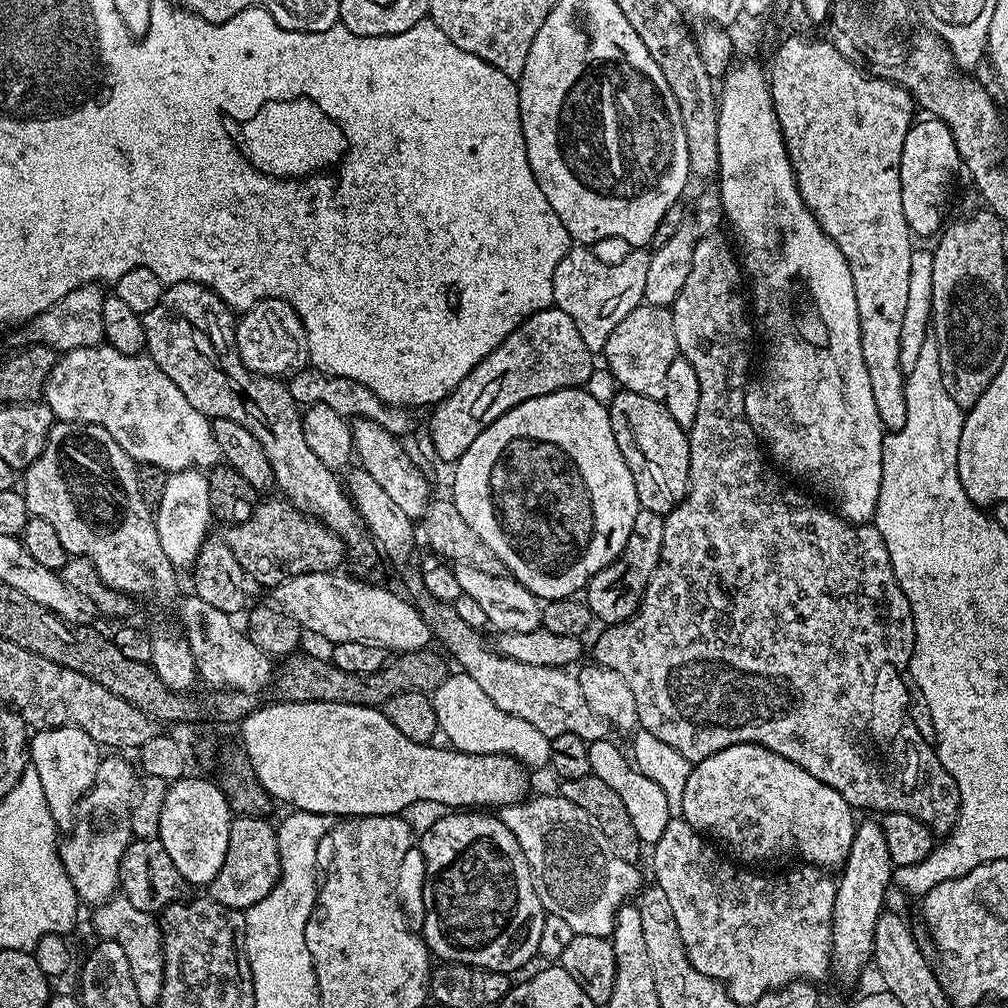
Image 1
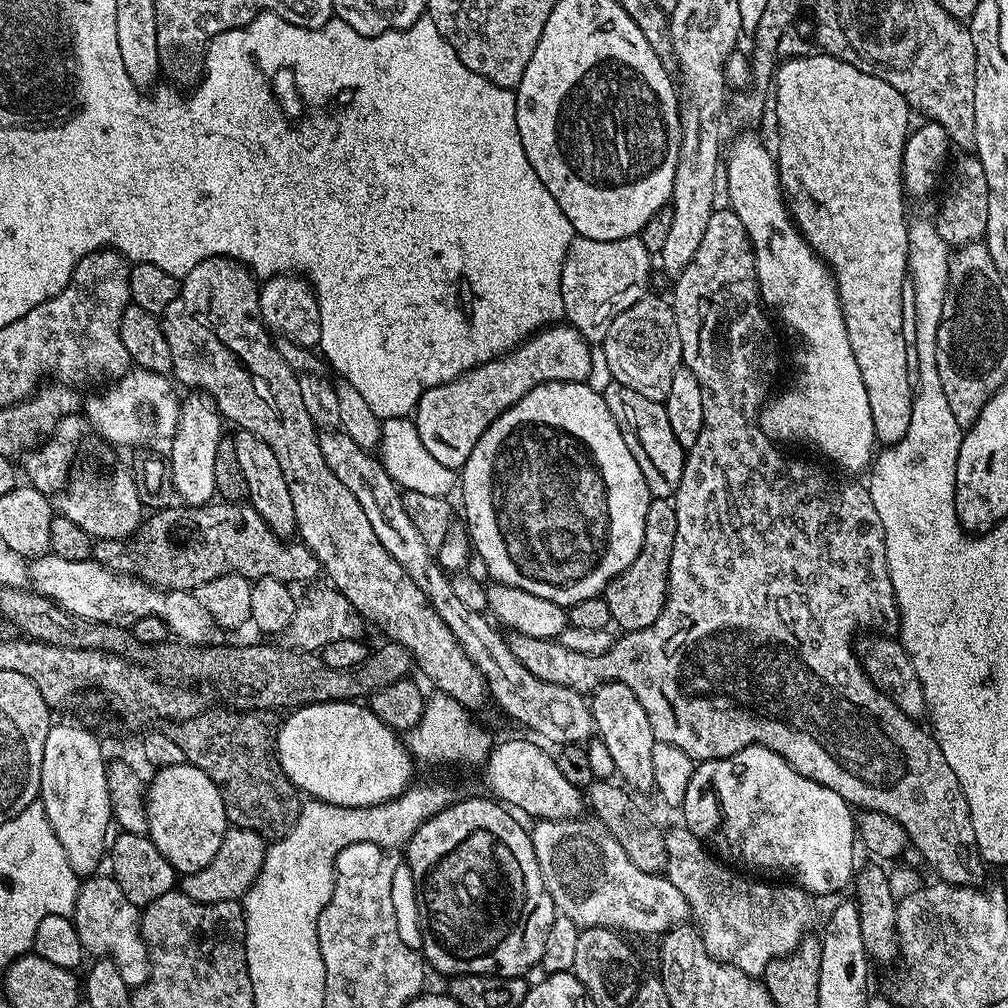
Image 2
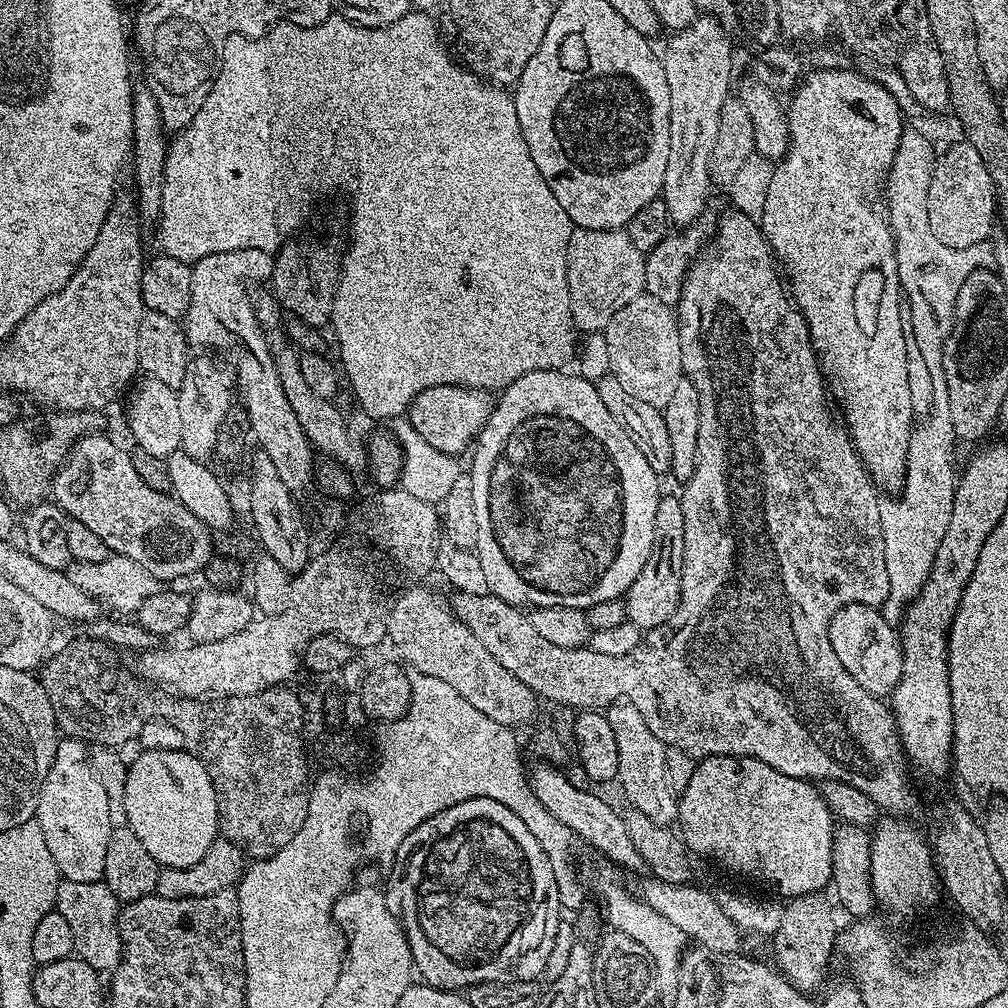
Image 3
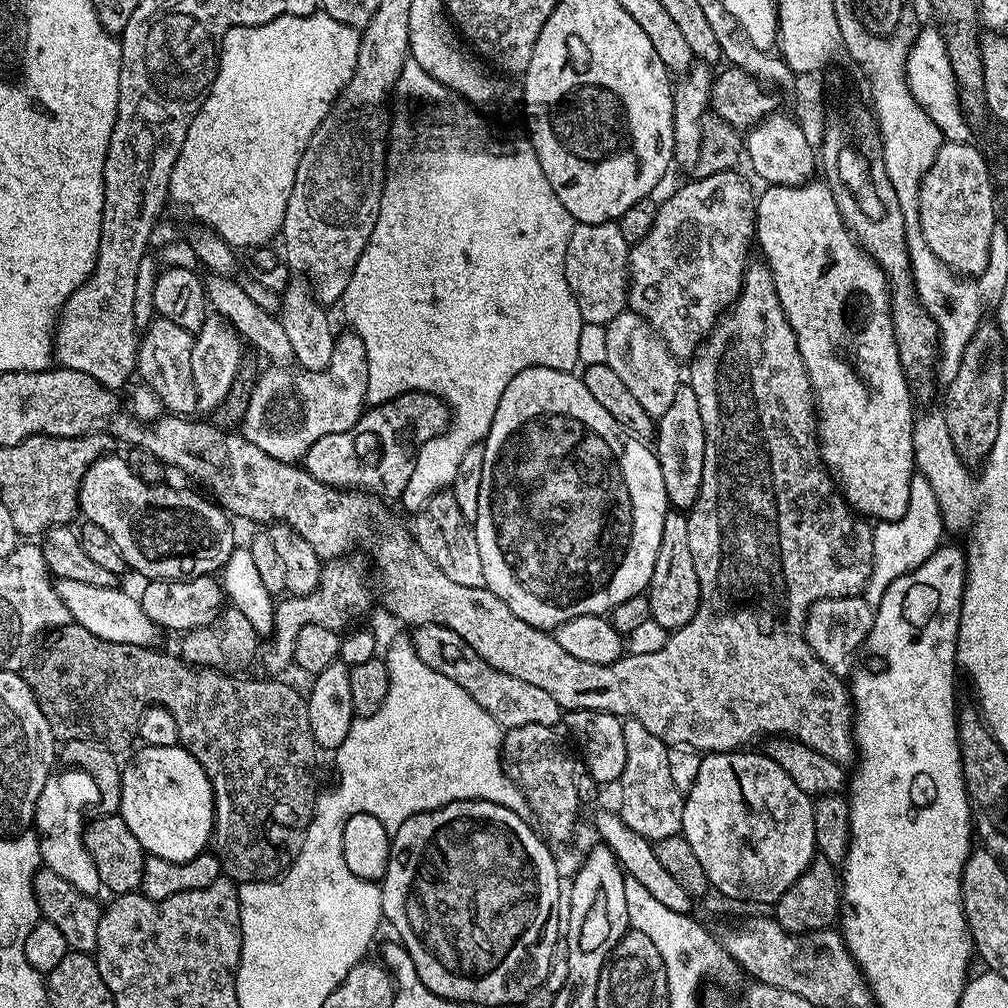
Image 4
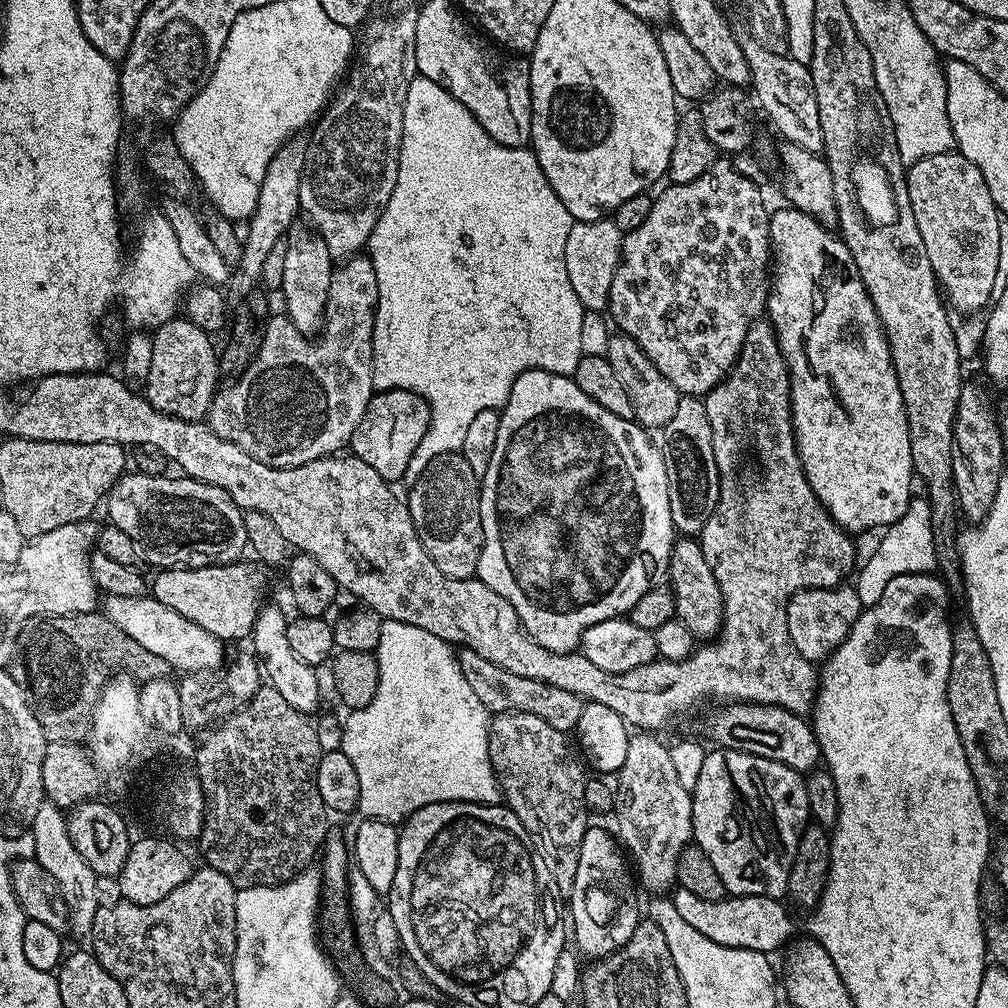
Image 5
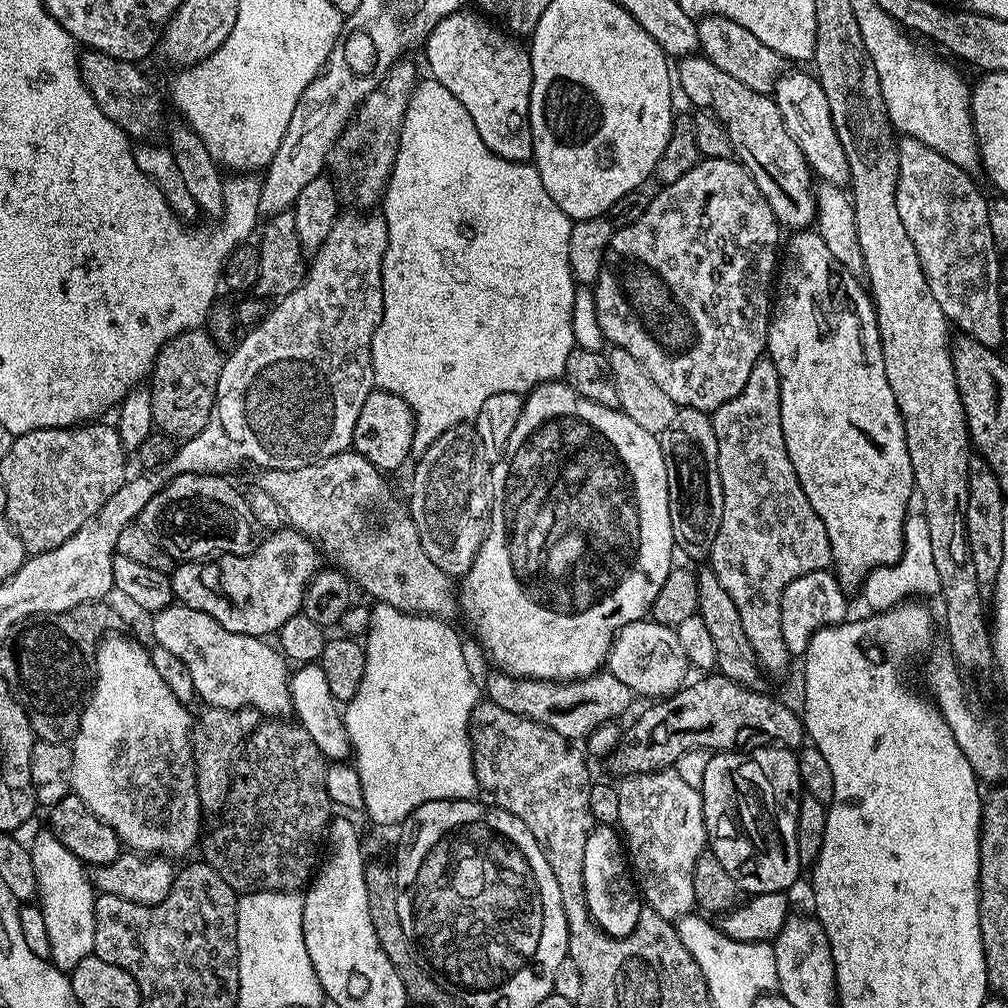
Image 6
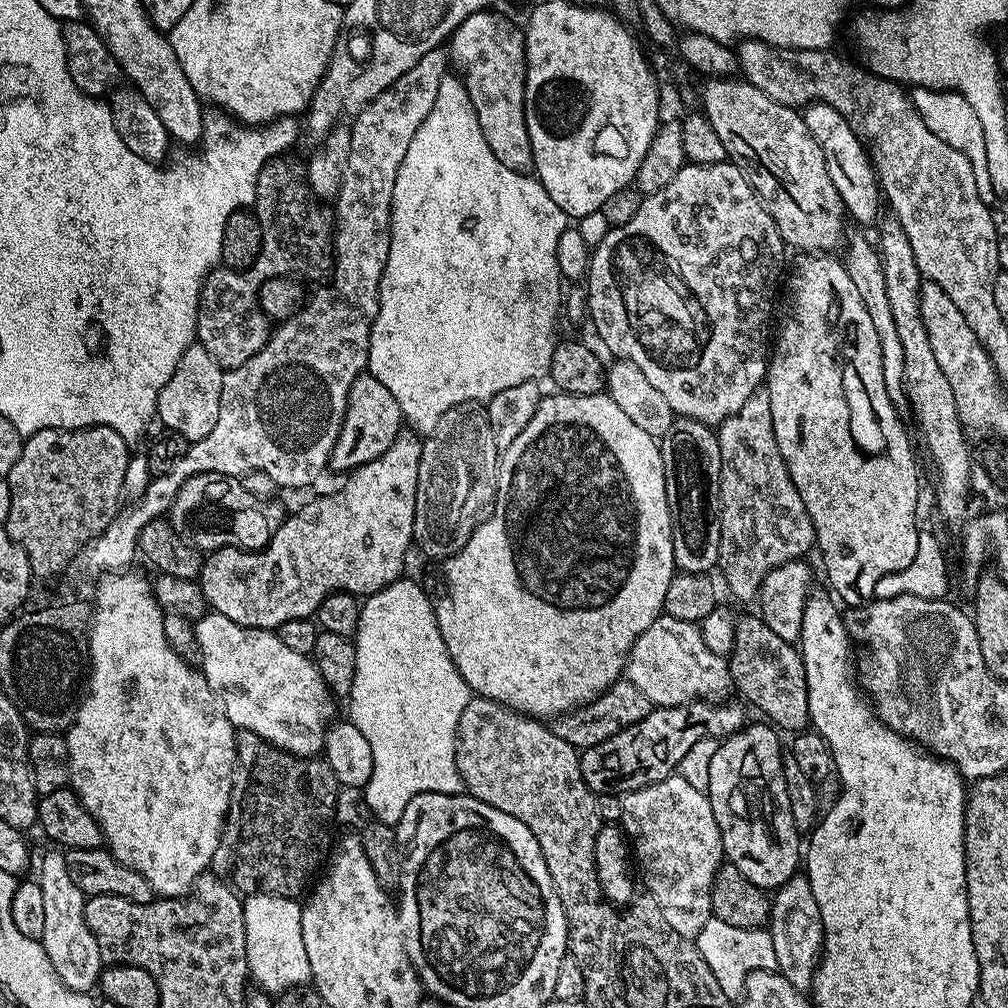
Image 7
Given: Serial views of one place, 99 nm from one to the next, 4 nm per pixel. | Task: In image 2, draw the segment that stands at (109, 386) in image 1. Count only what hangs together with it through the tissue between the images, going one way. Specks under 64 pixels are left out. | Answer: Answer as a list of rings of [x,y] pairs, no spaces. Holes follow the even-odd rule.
[[[133,367],[124,373],[115,382],[109,386],[105,392],[100,392],[97,396],[92,396],[88,401],[83,401],[82,412],[86,417],[91,431],[97,432],[104,440],[109,440],[112,444],[136,444],[132,446],[140,446],[143,440],[148,440],[152,436],[152,424],[148,421],[148,415],[156,412],[156,432],[160,436],[172,438],[175,434],[177,420],[179,418],[179,410],[181,401],[172,393],[173,381],[167,375],[159,372],[148,372],[144,368]]]

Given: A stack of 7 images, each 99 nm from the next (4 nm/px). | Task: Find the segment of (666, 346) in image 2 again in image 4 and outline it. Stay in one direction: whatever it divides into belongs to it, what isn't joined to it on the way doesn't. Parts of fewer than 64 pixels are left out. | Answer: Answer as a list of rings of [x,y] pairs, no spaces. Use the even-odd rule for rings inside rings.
[[[625,310],[617,314],[606,326],[606,364],[618,378],[622,378],[622,383],[630,394],[634,394],[635,400],[641,404],[642,410],[654,418],[659,418],[666,414],[666,410],[674,402],[674,394],[678,394],[682,377],[680,377],[680,368],[677,357],[672,355],[672,351],[666,346],[666,342],[652,327],[646,318],[642,318],[637,312]]]

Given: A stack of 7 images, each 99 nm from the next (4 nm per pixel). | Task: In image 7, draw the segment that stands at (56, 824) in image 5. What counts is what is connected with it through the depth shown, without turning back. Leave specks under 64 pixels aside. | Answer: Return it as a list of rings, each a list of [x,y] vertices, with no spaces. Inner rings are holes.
[[[52,851],[56,852],[48,852],[41,858],[40,875],[38,875],[43,893],[45,932],[42,943],[46,950],[46,958],[50,958],[50,966],[54,966],[58,978],[62,978],[66,987],[75,992],[91,993],[97,987],[102,961],[98,942],[86,926],[84,913],[86,897],[82,890],[78,890],[78,886],[74,886],[74,878],[70,878],[70,870],[66,870],[64,852]]]

